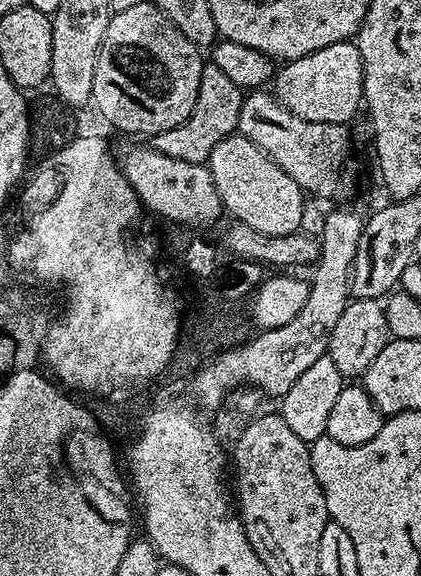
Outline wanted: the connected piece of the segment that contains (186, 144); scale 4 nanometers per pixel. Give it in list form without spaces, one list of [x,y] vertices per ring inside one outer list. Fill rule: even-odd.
[[[205,64],[194,111],[178,127],[155,134],[150,141],[151,148],[162,151],[162,155],[182,159],[186,163],[205,164],[216,144],[223,137],[233,136],[237,132],[236,124],[244,98],[245,94],[241,89],[217,65]]]

